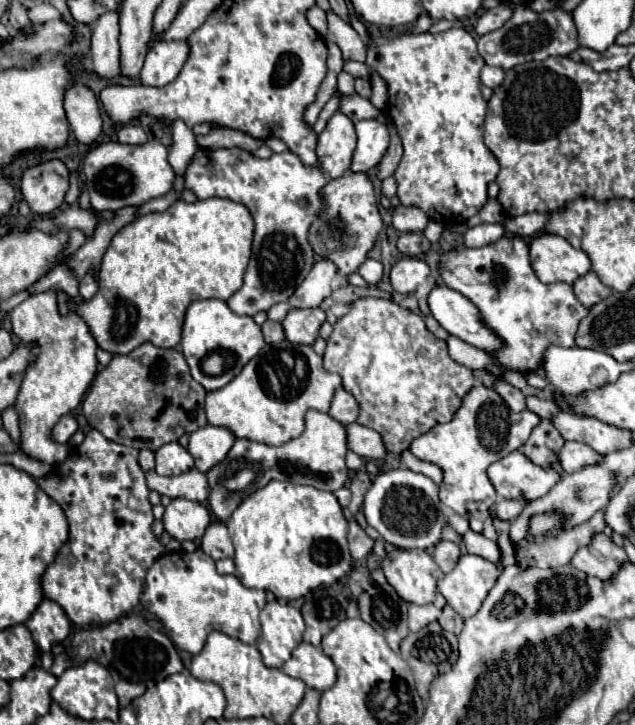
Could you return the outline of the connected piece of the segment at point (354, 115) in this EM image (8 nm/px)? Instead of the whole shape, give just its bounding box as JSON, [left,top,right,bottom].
[339,93,379,123]

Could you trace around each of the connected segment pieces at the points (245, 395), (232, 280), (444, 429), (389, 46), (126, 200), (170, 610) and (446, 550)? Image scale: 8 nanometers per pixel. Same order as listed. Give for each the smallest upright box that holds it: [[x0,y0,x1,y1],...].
[[205,341,341,445],[57,197,253,355],[409,383,541,515],[365,29,499,223],[83,141,175,211],[141,549,265,655],[433,541,461,573]]

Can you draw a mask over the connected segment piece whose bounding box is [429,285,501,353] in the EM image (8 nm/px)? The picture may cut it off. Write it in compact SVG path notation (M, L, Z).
M435 285L429 293L429 309L439 325L461 341L487 353L501 347L497 335L493 335L481 323L477 307L473 307L473 303L469 303L469 299L465 299L461 293L445 285Z

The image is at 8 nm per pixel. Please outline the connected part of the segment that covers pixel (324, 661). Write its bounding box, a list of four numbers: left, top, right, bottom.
[283,643,337,691]

